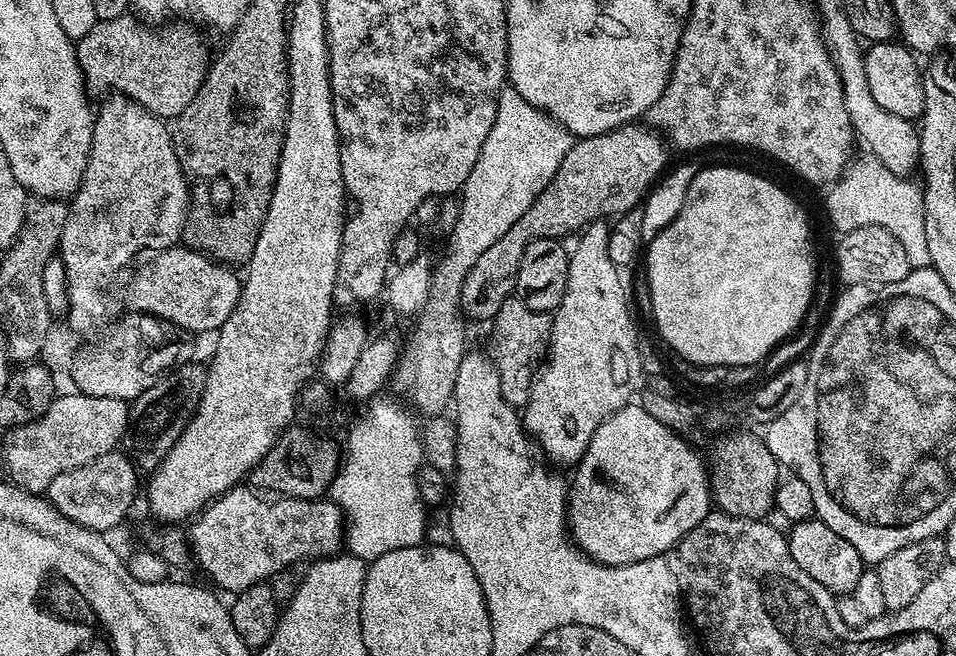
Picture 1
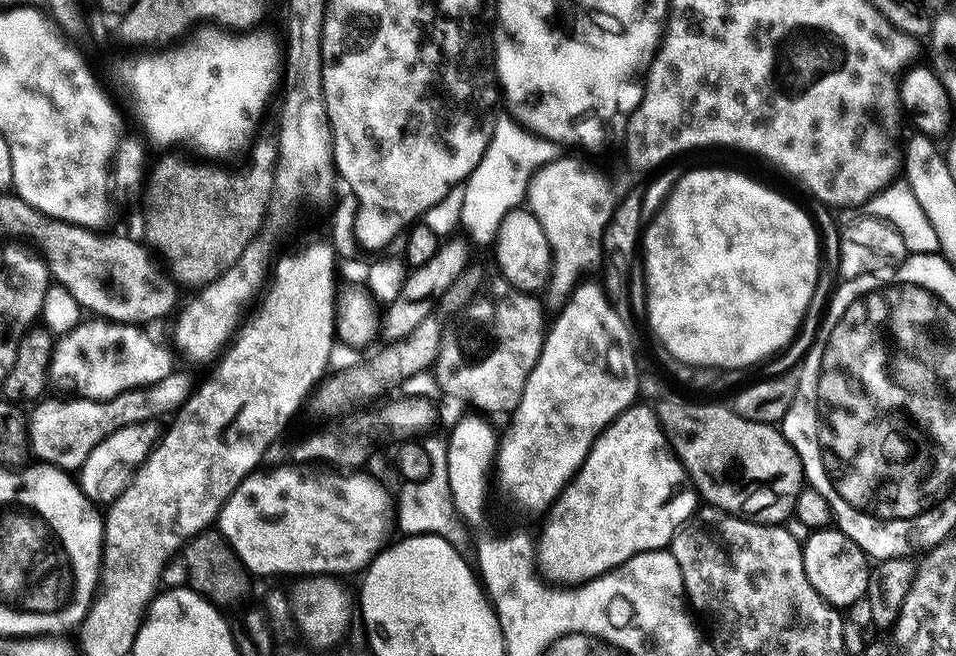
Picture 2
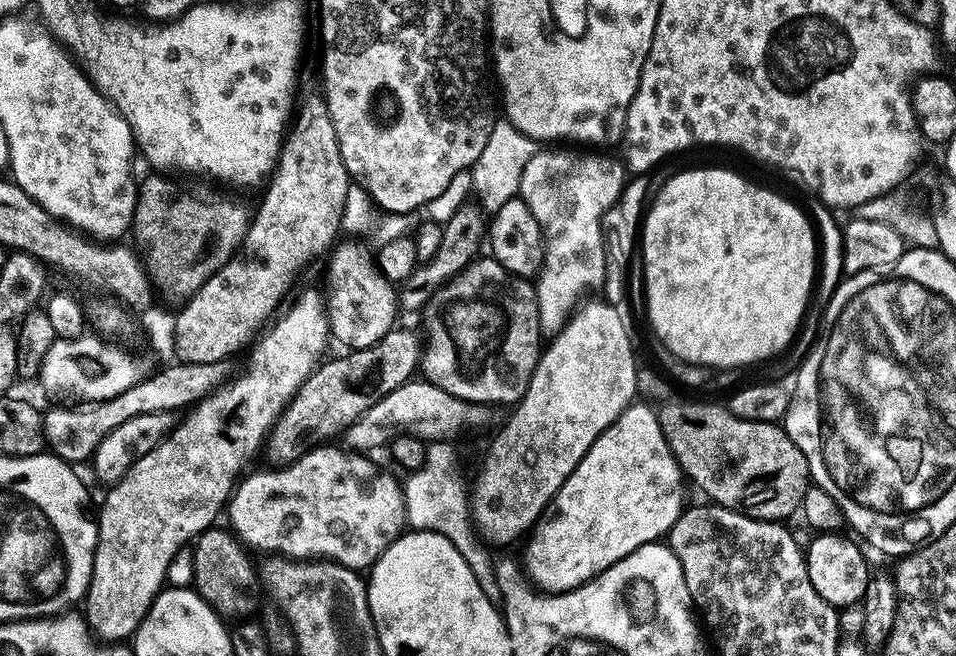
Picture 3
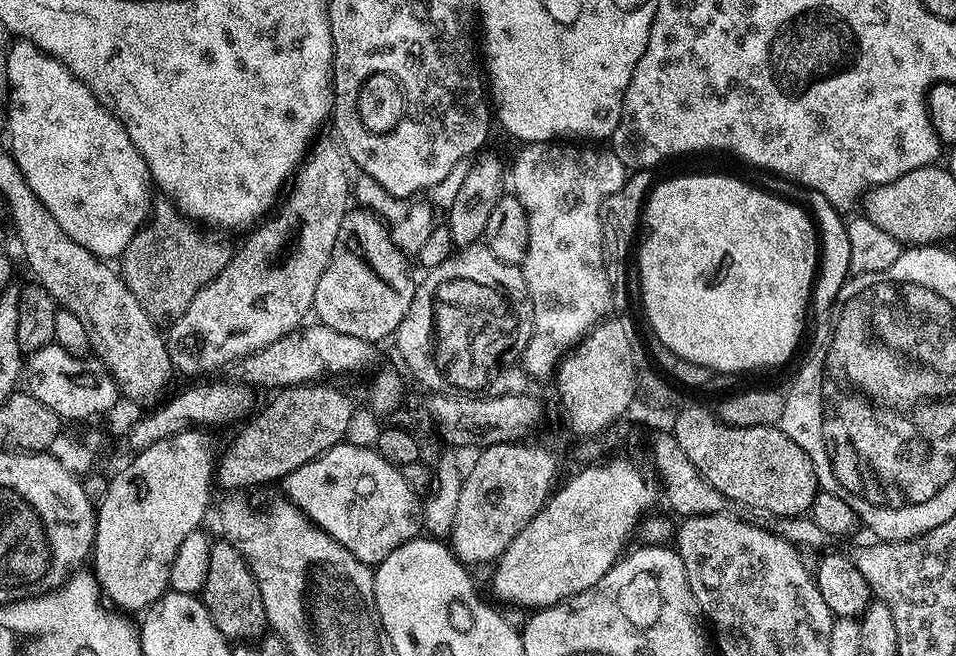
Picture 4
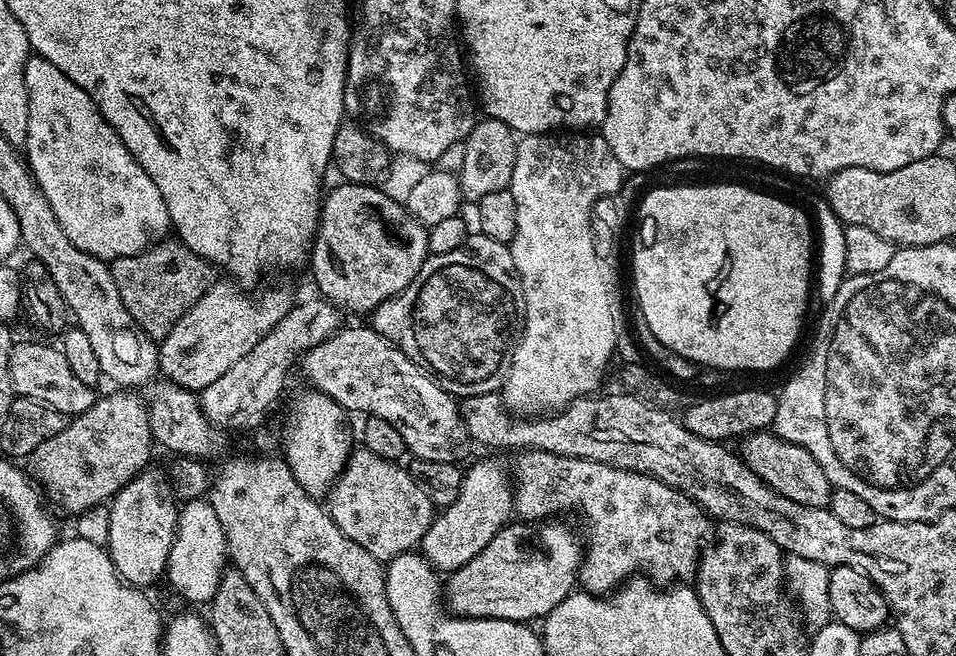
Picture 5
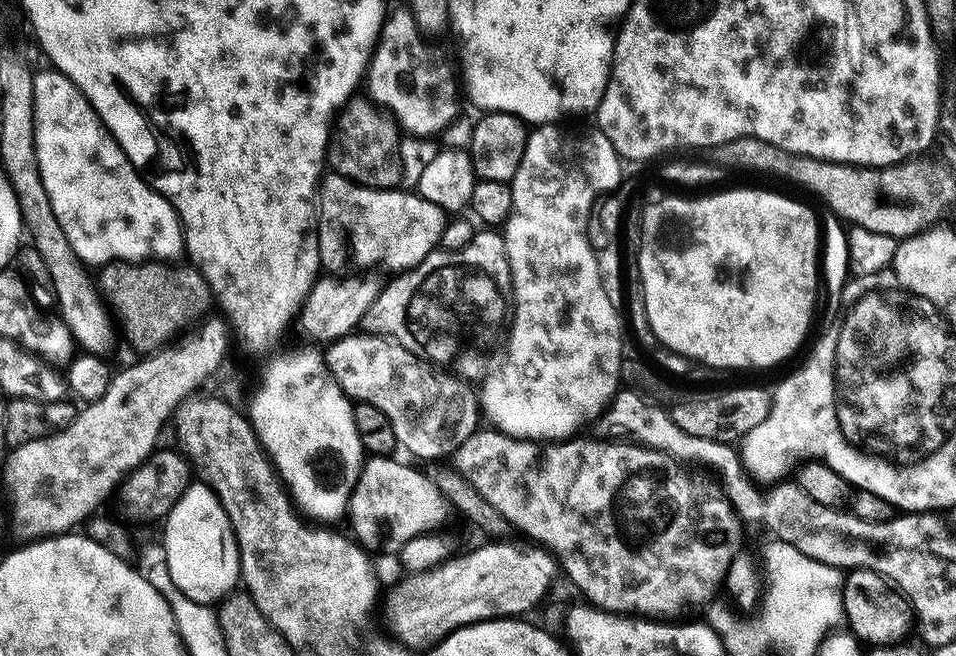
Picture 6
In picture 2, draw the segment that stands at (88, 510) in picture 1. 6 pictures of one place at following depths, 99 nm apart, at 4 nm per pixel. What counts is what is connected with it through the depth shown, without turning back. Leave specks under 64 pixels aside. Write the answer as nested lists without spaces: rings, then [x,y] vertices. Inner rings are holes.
[[[145,422],[122,426],[122,430],[114,430],[114,434],[110,434],[102,442],[98,442],[94,450],[90,450],[86,462],[78,470],[78,485],[88,501],[97,506],[108,506],[123,494],[132,481],[133,471],[143,464],[162,435],[162,428],[156,424],[159,423]]]

